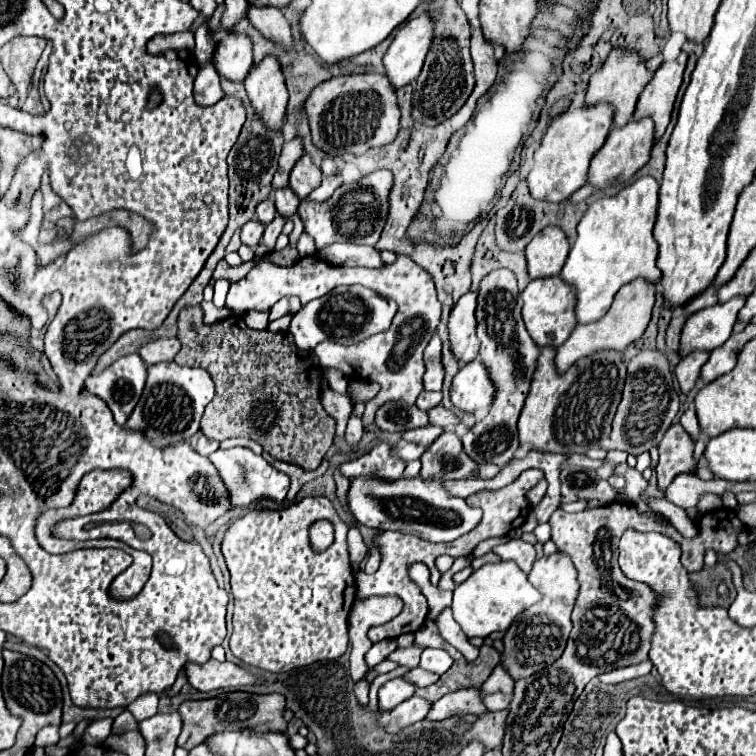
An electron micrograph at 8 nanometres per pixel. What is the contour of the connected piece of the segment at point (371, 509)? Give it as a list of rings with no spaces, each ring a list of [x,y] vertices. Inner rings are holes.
[[[374,475],[352,479],[350,489],[346,493],[346,503],[354,519],[368,527],[380,531],[400,531],[400,533],[414,533],[432,543],[446,543],[462,537],[464,533],[472,531],[480,523],[480,511],[468,507],[468,503],[460,497],[450,495],[442,481],[432,479],[396,479],[386,481]]]

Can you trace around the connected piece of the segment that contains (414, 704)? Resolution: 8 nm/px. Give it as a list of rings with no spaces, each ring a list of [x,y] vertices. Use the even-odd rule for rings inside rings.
[[[410,697],[404,703],[396,705],[392,711],[380,713],[380,725],[388,731],[388,733],[398,733],[400,729],[424,719],[428,715],[428,711],[432,709],[432,703],[428,699],[422,697]]]

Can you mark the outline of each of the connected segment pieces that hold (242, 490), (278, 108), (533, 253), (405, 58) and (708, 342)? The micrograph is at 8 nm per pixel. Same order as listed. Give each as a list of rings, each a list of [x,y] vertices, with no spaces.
[[[232,447],[232,449],[218,449],[210,455],[210,461],[220,471],[220,477],[224,479],[230,495],[232,495],[232,507],[250,505],[256,503],[262,497],[270,497],[276,501],[284,501],[288,489],[290,489],[290,477],[278,469],[274,469],[262,455],[254,455],[246,447]]]
[[[266,55],[260,63],[252,65],[244,79],[248,97],[268,129],[278,131],[284,123],[288,91],[280,61],[276,55]]]
[[[550,225],[548,229],[542,229],[526,245],[528,275],[532,279],[560,275],[560,269],[564,267],[568,251],[570,251],[570,243],[566,233],[560,227]]]
[[[426,11],[420,17],[414,17],[408,23],[404,23],[404,27],[400,27],[394,35],[384,55],[384,67],[386,75],[390,77],[396,89],[408,85],[414,77],[420,75],[422,63],[432,45],[432,33],[432,13]]]
[[[734,297],[724,305],[716,303],[712,307],[700,309],[686,321],[682,329],[680,357],[686,357],[694,349],[712,351],[728,341],[738,311],[744,307],[746,297]]]

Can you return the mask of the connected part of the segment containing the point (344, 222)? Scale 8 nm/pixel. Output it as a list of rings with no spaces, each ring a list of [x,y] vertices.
[[[378,169],[364,175],[360,181],[340,185],[334,191],[334,195],[326,201],[302,199],[298,205],[298,213],[304,221],[304,231],[316,241],[318,249],[340,241],[374,247],[380,239],[388,215],[390,189],[392,189],[392,173],[388,173],[388,169]]]

